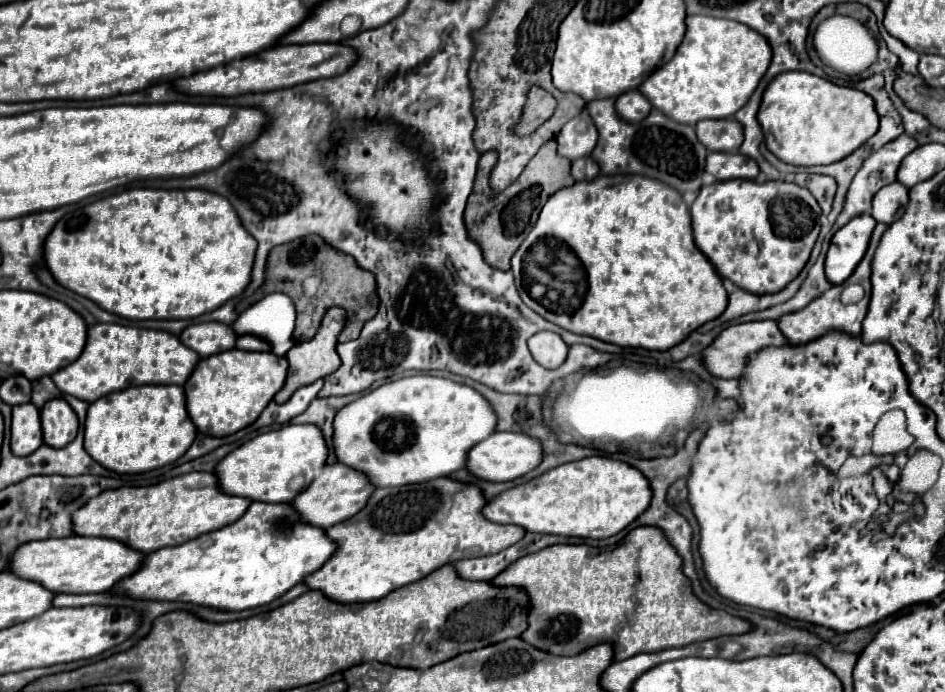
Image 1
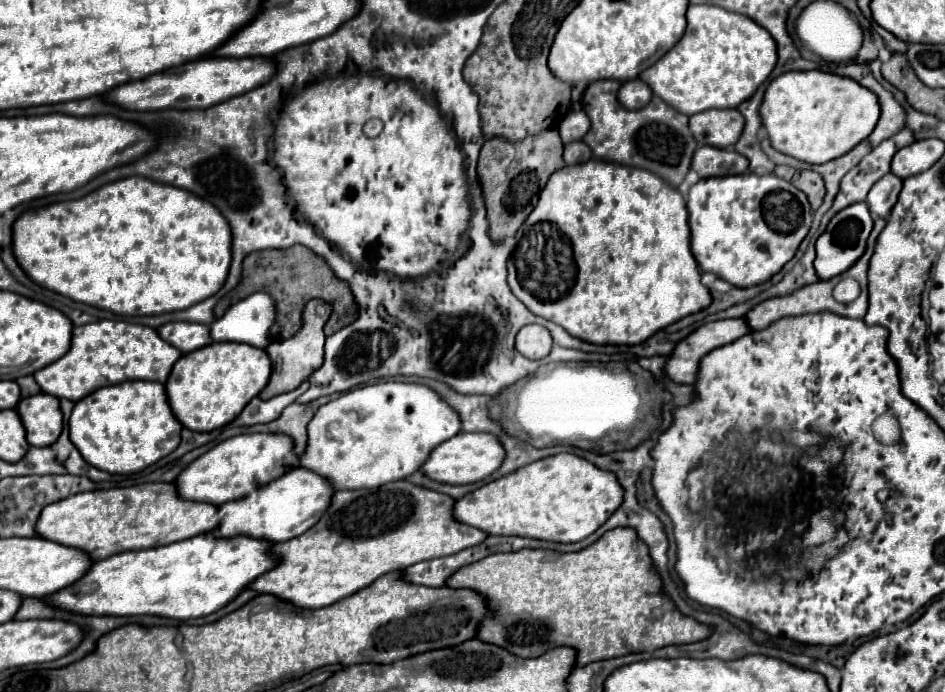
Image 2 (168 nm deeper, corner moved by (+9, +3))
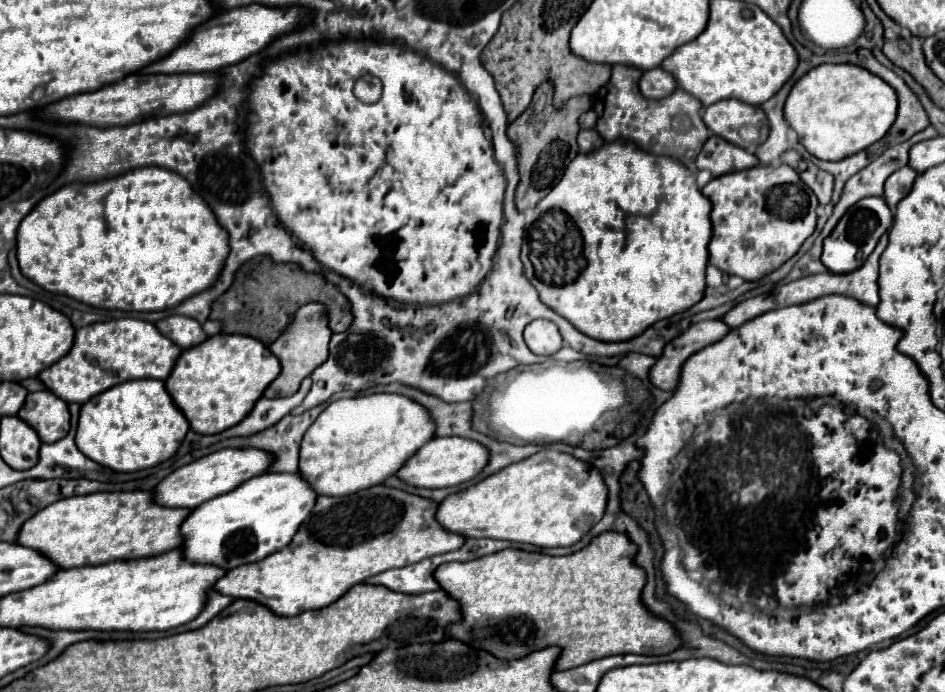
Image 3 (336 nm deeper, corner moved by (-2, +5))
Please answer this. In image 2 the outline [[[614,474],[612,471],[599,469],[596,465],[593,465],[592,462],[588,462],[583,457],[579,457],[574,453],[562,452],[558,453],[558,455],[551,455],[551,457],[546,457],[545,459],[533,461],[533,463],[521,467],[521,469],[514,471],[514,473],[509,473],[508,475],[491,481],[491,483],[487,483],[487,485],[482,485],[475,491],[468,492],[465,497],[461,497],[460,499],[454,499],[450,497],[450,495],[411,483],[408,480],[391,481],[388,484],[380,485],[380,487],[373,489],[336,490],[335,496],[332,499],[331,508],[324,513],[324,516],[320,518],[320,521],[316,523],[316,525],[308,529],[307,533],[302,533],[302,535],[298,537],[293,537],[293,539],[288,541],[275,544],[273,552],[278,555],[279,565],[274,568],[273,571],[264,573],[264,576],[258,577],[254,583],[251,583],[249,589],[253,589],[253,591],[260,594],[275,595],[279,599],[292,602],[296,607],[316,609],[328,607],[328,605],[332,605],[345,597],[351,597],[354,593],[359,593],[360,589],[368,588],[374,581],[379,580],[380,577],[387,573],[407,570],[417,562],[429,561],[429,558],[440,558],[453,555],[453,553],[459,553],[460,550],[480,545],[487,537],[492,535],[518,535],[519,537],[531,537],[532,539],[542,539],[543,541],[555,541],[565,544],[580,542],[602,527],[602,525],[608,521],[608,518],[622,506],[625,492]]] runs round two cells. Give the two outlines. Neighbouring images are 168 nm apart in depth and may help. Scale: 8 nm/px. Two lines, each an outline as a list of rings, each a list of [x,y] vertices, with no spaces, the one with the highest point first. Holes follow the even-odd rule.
[[[574,453],[533,461],[514,473],[482,485],[456,500],[456,520],[492,535],[515,535],[576,543],[592,535],[622,506],[624,489],[615,473],[599,469]]]
[[[408,480],[391,481],[373,489],[336,490],[331,508],[307,533],[275,544],[273,552],[278,555],[279,565],[258,577],[249,589],[260,594],[275,595],[303,609],[328,607],[359,593],[360,589],[368,588],[387,573],[407,570],[417,562],[446,557],[480,545],[489,534],[456,520],[453,513],[456,500]]]

